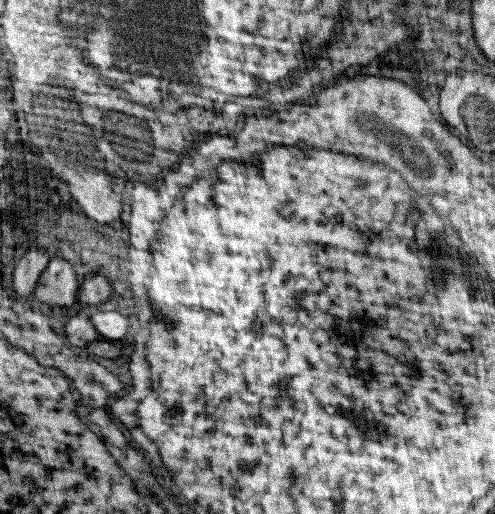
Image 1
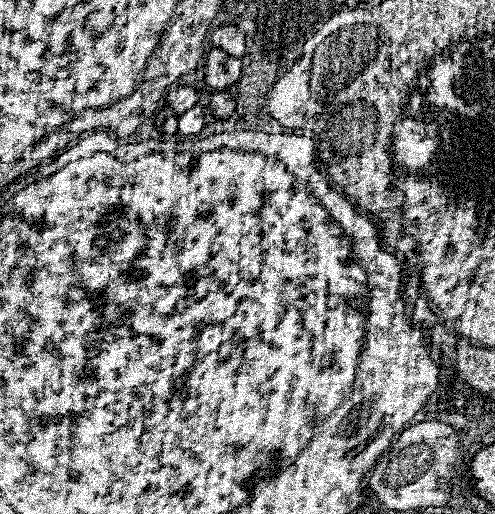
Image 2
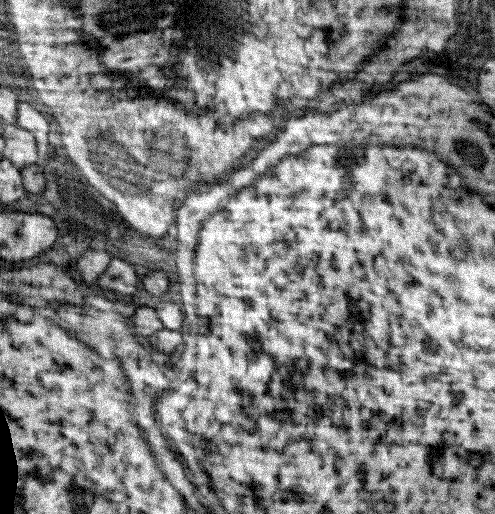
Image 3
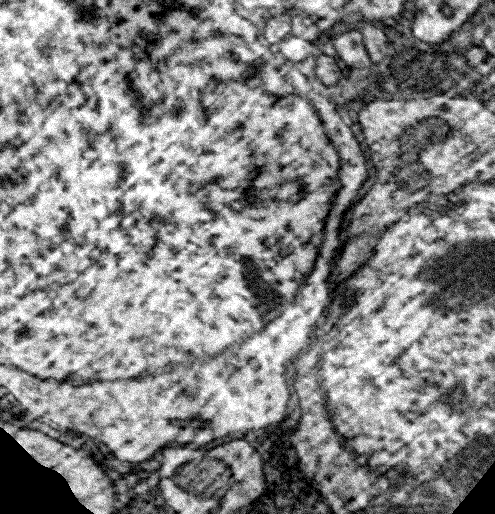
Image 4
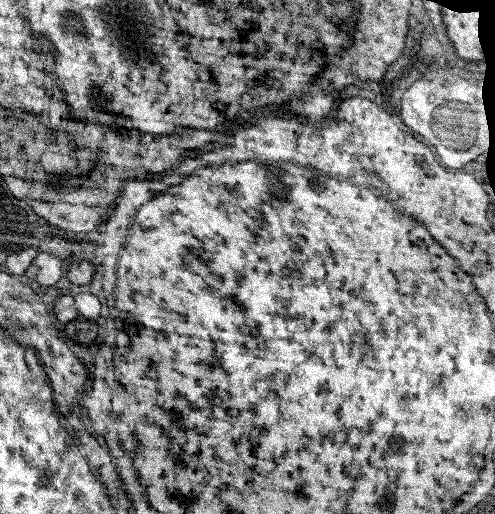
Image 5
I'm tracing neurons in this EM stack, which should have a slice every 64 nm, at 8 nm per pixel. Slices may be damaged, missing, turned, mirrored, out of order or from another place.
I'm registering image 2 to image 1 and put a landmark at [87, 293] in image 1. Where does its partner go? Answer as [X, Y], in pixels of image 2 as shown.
[214, 95]

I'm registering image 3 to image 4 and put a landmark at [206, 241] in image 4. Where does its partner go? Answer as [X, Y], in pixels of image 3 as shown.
[344, 245]

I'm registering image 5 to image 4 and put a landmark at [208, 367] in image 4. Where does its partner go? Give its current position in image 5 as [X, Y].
[375, 183]

